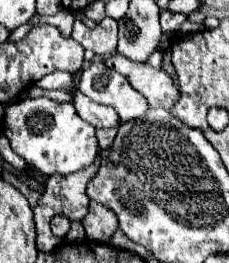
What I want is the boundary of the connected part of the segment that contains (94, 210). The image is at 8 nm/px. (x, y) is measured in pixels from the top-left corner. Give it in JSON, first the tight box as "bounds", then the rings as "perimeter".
{"bounds":[82,200,118,244],"perimeter":[[[90,200],[88,214],[82,220],[82,224],[84,224],[88,240],[106,244],[106,242],[110,242],[110,234],[118,228],[118,218],[110,208],[102,206],[100,202]]]}

